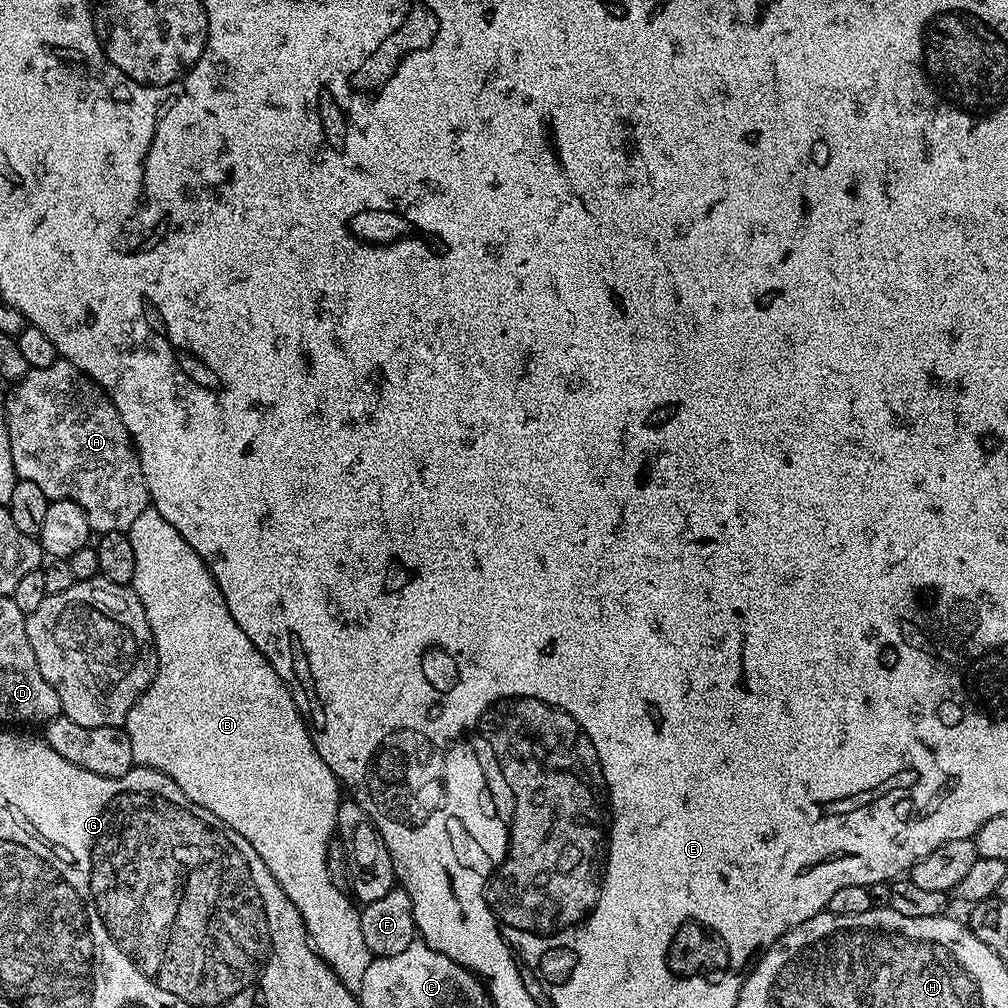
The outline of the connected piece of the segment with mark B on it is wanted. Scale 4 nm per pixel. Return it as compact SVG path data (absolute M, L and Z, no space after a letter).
M151 506L142 510L142 514L138 514L138 518L134 518L134 526L128 529L127 533L130 538L130 546L134 546L134 578L130 587L133 592L138 594L138 598L146 610L146 618L150 622L150 630L152 631L152 640L156 644L156 676L150 682L148 689L140 695L138 702L130 710L130 714L122 726L130 738L130 750L134 750L136 764L139 767L153 768L166 774L184 791L186 798L190 798L190 802L194 802L198 806L210 810L210 814L222 818L222 822L226 822L226 826L238 830L238 834L242 834L242 838L246 838L246 842L250 842L250 846L254 846L254 850L258 850L258 858L262 858L262 862L266 862L266 870L270 870L270 874L274 874L278 886L282 886L282 890L288 895L290 902L294 902L298 914L302 914L302 922L308 931L308 939L312 941L312 947L315 948L316 953L330 965L334 974L345 986L353 990L359 989L362 978L366 974L366 966L370 966L374 957L371 950L366 946L366 938L362 938L360 908L341 885L335 884L331 880L327 862L328 846L334 839L336 815L338 814L338 806L342 802L340 781L336 779L330 766L326 766L326 762L322 762L322 754L318 754L318 750L314 746L312 734L308 730L308 725L304 723L304 715L300 713L294 702L292 691L285 684L284 679L274 670L274 666L270 666L270 662L261 654L258 646L254 646L254 642L250 642L250 638L246 638L242 626L238 626L238 622L234 622L210 570L204 565L203 558L192 549L190 542L186 542L186 538L182 538L182 534L178 534L178 530L174 530L174 526L170 526L170 522L166 522L166 518L162 518L162 514L158 514L158 510Z

